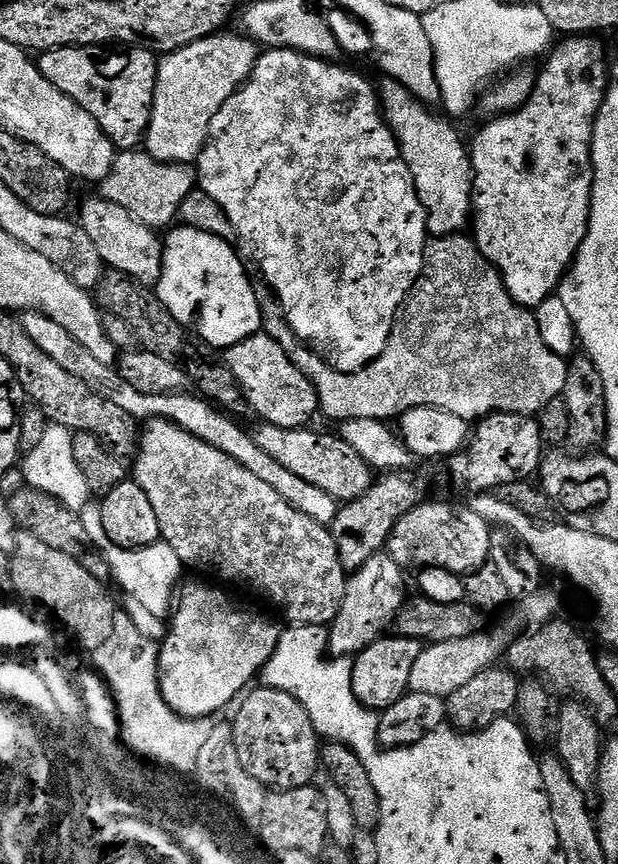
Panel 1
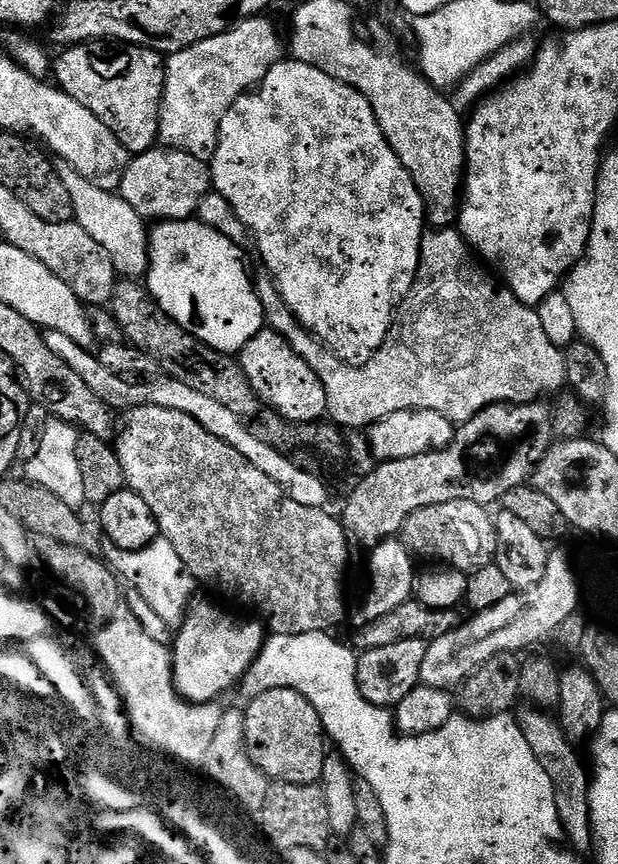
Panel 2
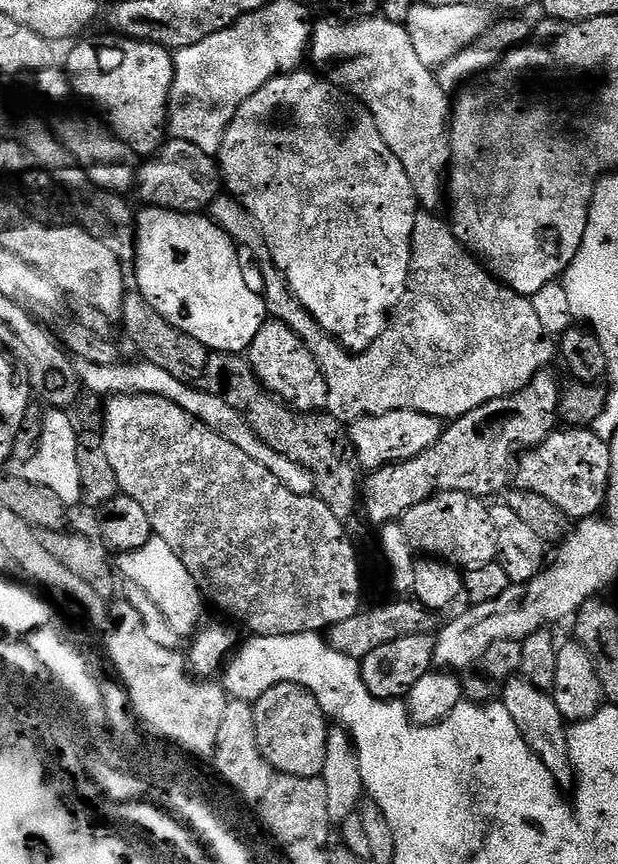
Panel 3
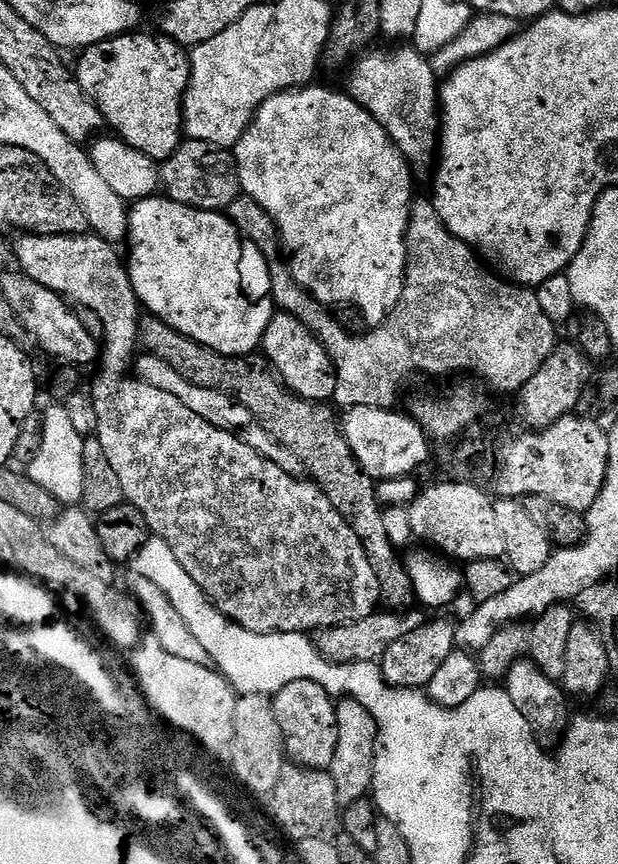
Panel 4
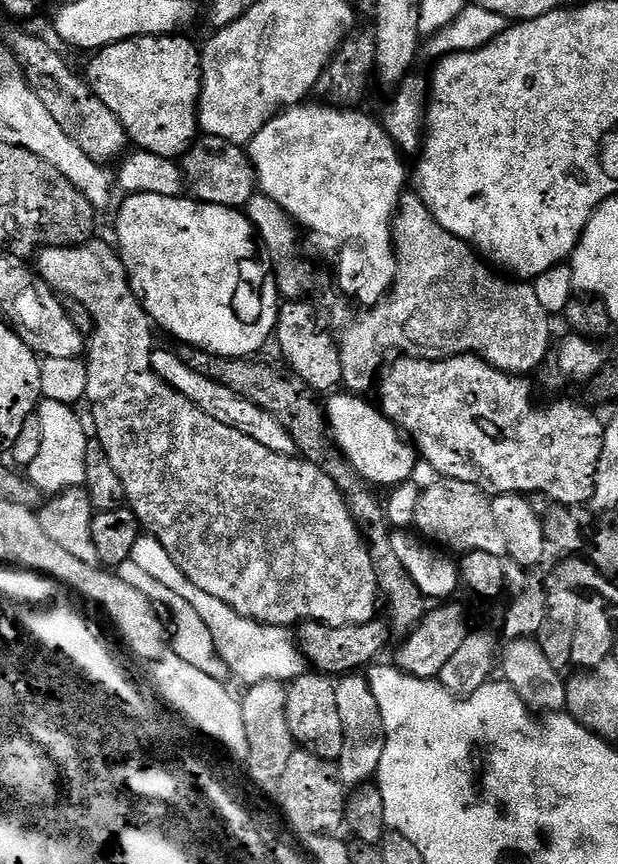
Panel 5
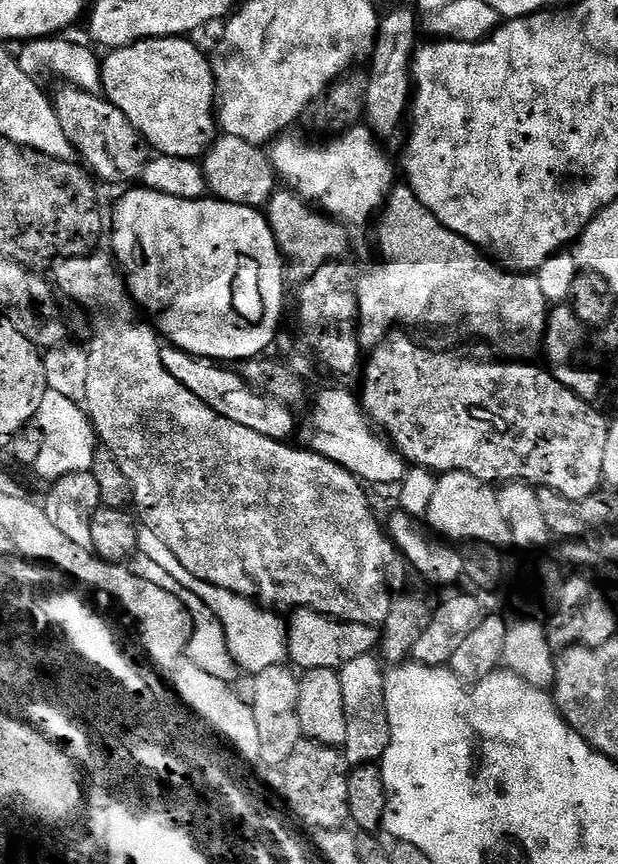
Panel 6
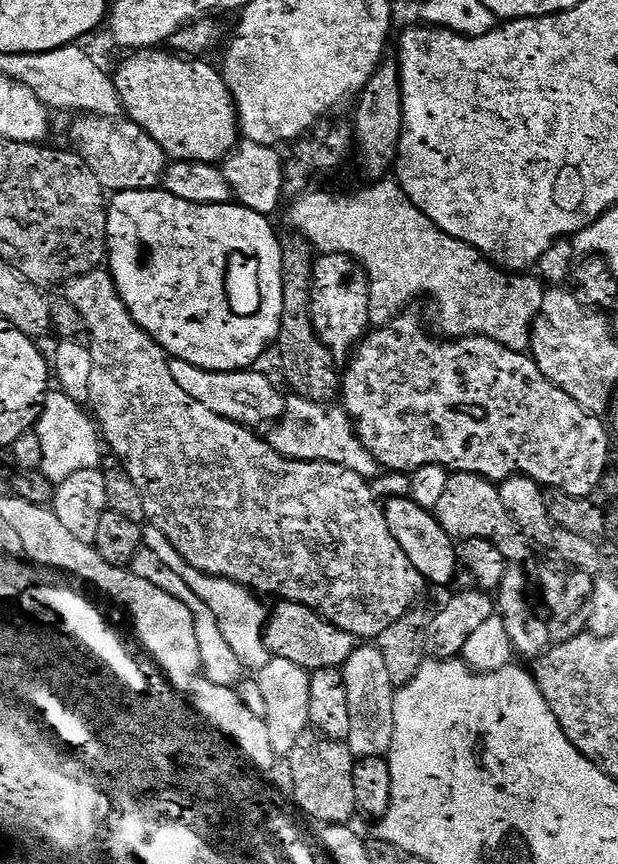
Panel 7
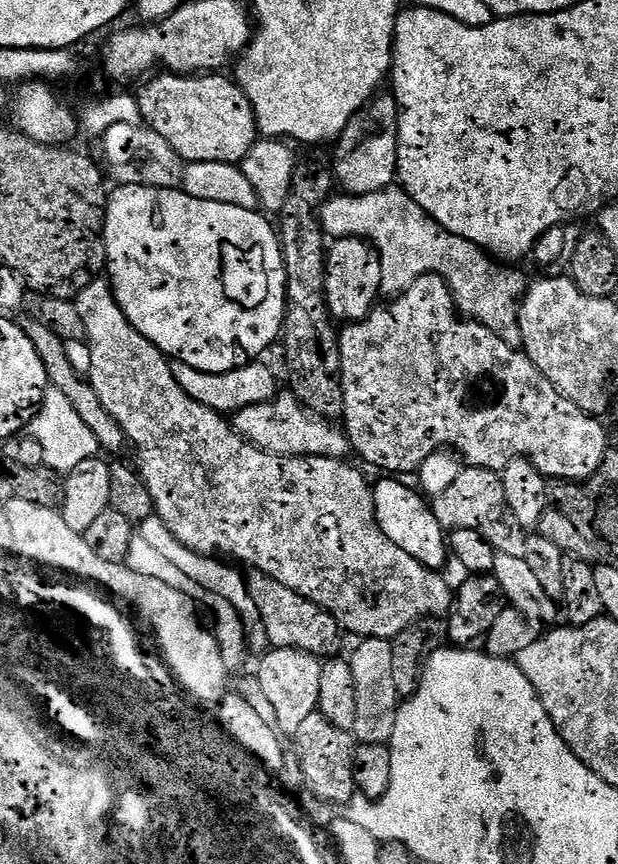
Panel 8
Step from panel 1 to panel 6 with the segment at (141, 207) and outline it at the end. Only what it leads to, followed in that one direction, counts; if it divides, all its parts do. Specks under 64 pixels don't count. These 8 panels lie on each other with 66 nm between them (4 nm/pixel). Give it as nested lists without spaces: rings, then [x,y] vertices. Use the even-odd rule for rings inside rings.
[[[217,135],[202,157],[202,167],[208,192],[215,199],[231,204],[263,209],[278,190],[278,177],[268,161],[267,151],[250,142],[242,142],[237,136]]]

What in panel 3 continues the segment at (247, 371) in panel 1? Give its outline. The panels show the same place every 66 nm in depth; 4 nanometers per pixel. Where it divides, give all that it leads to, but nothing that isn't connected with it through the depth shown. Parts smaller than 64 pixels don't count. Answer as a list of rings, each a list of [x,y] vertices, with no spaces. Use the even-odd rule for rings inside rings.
[[[265,319],[258,334],[254,334],[254,342],[248,347],[246,359],[261,384],[297,412],[317,412],[327,407],[328,386],[314,354],[310,354],[298,334],[294,334],[294,330],[280,320]]]

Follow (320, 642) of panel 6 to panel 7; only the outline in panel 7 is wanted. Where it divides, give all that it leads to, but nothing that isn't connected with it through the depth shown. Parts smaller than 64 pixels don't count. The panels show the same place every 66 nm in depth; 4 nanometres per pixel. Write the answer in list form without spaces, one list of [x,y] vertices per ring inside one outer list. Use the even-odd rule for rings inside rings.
[[[280,600],[277,605],[267,617],[265,629],[265,644],[273,657],[286,658],[310,674],[327,668],[343,669],[350,654],[354,654],[358,647],[357,637],[351,636],[337,624],[332,624],[310,606],[290,600]]]

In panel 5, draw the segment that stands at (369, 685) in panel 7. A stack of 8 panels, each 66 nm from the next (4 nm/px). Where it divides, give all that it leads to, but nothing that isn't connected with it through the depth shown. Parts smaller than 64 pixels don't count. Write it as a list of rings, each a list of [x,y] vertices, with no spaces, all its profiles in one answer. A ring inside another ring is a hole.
[[[344,674],[335,681],[338,694],[338,714],[342,717],[342,754],[338,761],[340,781],[345,786],[367,784],[375,777],[386,746],[382,710],[378,698],[370,690],[367,679],[360,674]]]

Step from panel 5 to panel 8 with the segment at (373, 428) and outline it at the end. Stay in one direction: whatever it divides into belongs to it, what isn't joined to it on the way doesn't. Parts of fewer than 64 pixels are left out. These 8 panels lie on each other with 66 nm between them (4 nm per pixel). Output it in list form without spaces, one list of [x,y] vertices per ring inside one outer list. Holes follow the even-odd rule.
[[[290,390],[281,391],[261,404],[238,410],[231,417],[230,423],[243,440],[261,448],[266,454],[325,456],[331,460],[344,460],[352,452],[347,431],[339,423],[323,420],[321,416],[314,415],[309,408],[302,407]]]

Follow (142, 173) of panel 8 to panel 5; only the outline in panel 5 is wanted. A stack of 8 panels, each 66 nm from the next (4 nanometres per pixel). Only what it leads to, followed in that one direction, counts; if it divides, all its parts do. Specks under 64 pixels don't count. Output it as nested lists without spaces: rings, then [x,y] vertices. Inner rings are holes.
[[[16,32],[10,39],[10,47],[34,94],[42,98],[42,106],[46,106],[54,122],[58,122],[58,126],[62,126],[62,130],[66,130],[66,134],[70,134],[70,138],[74,138],[74,142],[78,142],[79,148],[92,160],[108,166],[111,160],[119,161],[129,151],[126,130],[122,122],[114,118],[110,106],[94,94],[83,75],[72,73],[71,66],[54,49],[48,48],[46,41],[35,40],[28,32]]]

